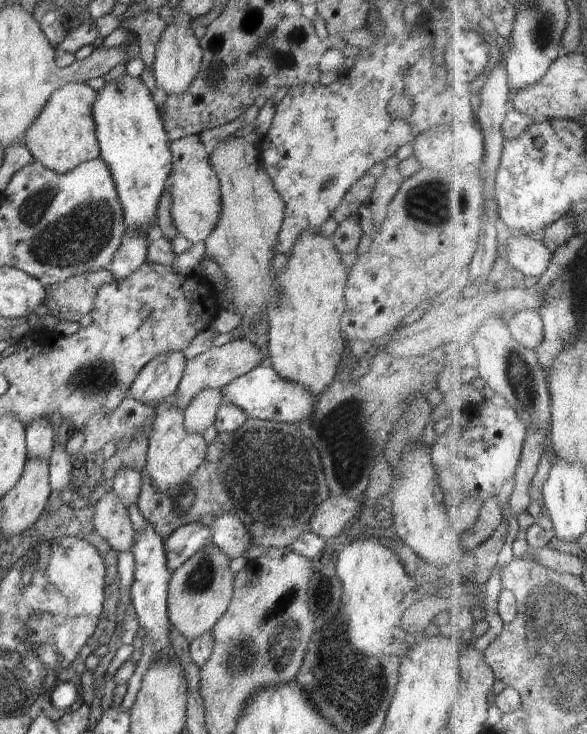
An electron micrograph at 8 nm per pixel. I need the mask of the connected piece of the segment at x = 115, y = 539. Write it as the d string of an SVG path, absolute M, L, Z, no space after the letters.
M114 491L107 492L97 502L93 525L101 538L119 553L132 550L136 531L132 529L127 508Z

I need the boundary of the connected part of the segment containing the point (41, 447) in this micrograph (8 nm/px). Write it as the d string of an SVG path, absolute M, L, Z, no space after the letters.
M46 417L33 418L25 426L25 439L29 457L48 462L54 446L54 430Z

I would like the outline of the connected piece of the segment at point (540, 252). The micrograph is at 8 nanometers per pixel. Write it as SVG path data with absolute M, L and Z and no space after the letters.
M504 232L509 250L509 262L524 275L542 276L551 267L554 251L546 244L526 234Z

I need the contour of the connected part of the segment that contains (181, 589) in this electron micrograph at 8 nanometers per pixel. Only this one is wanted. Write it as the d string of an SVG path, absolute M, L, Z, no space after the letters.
M210 540L210 543L206 543L171 573L167 598L169 622L188 642L212 630L216 621L228 608L233 597L235 579L229 564L230 558Z

